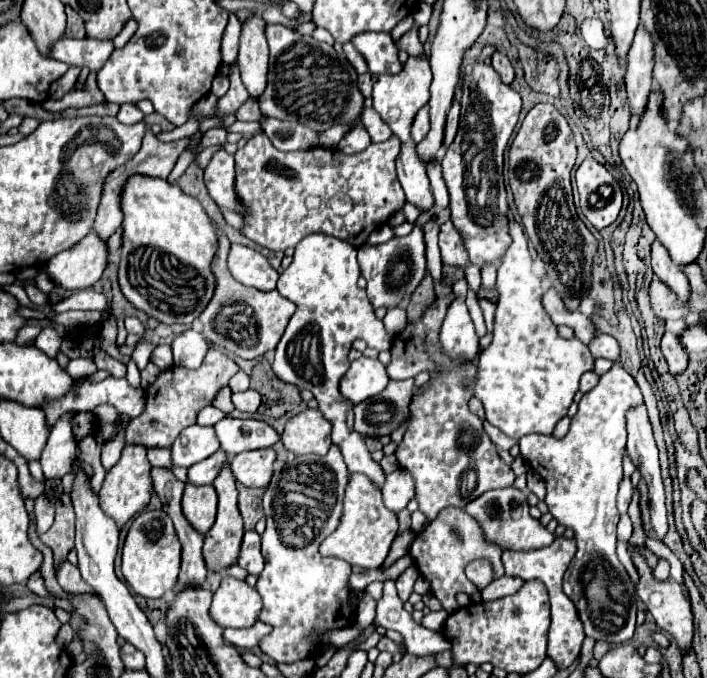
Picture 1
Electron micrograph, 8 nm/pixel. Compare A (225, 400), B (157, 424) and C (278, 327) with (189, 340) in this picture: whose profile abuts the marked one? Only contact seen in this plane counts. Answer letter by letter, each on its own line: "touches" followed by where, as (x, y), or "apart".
A: apart
B: touches (197, 366)
C: touches (203, 336)

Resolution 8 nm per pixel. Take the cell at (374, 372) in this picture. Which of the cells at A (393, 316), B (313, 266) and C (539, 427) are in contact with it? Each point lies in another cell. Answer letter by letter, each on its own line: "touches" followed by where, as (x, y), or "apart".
A: apart
B: touches (339, 384)
C: apart

